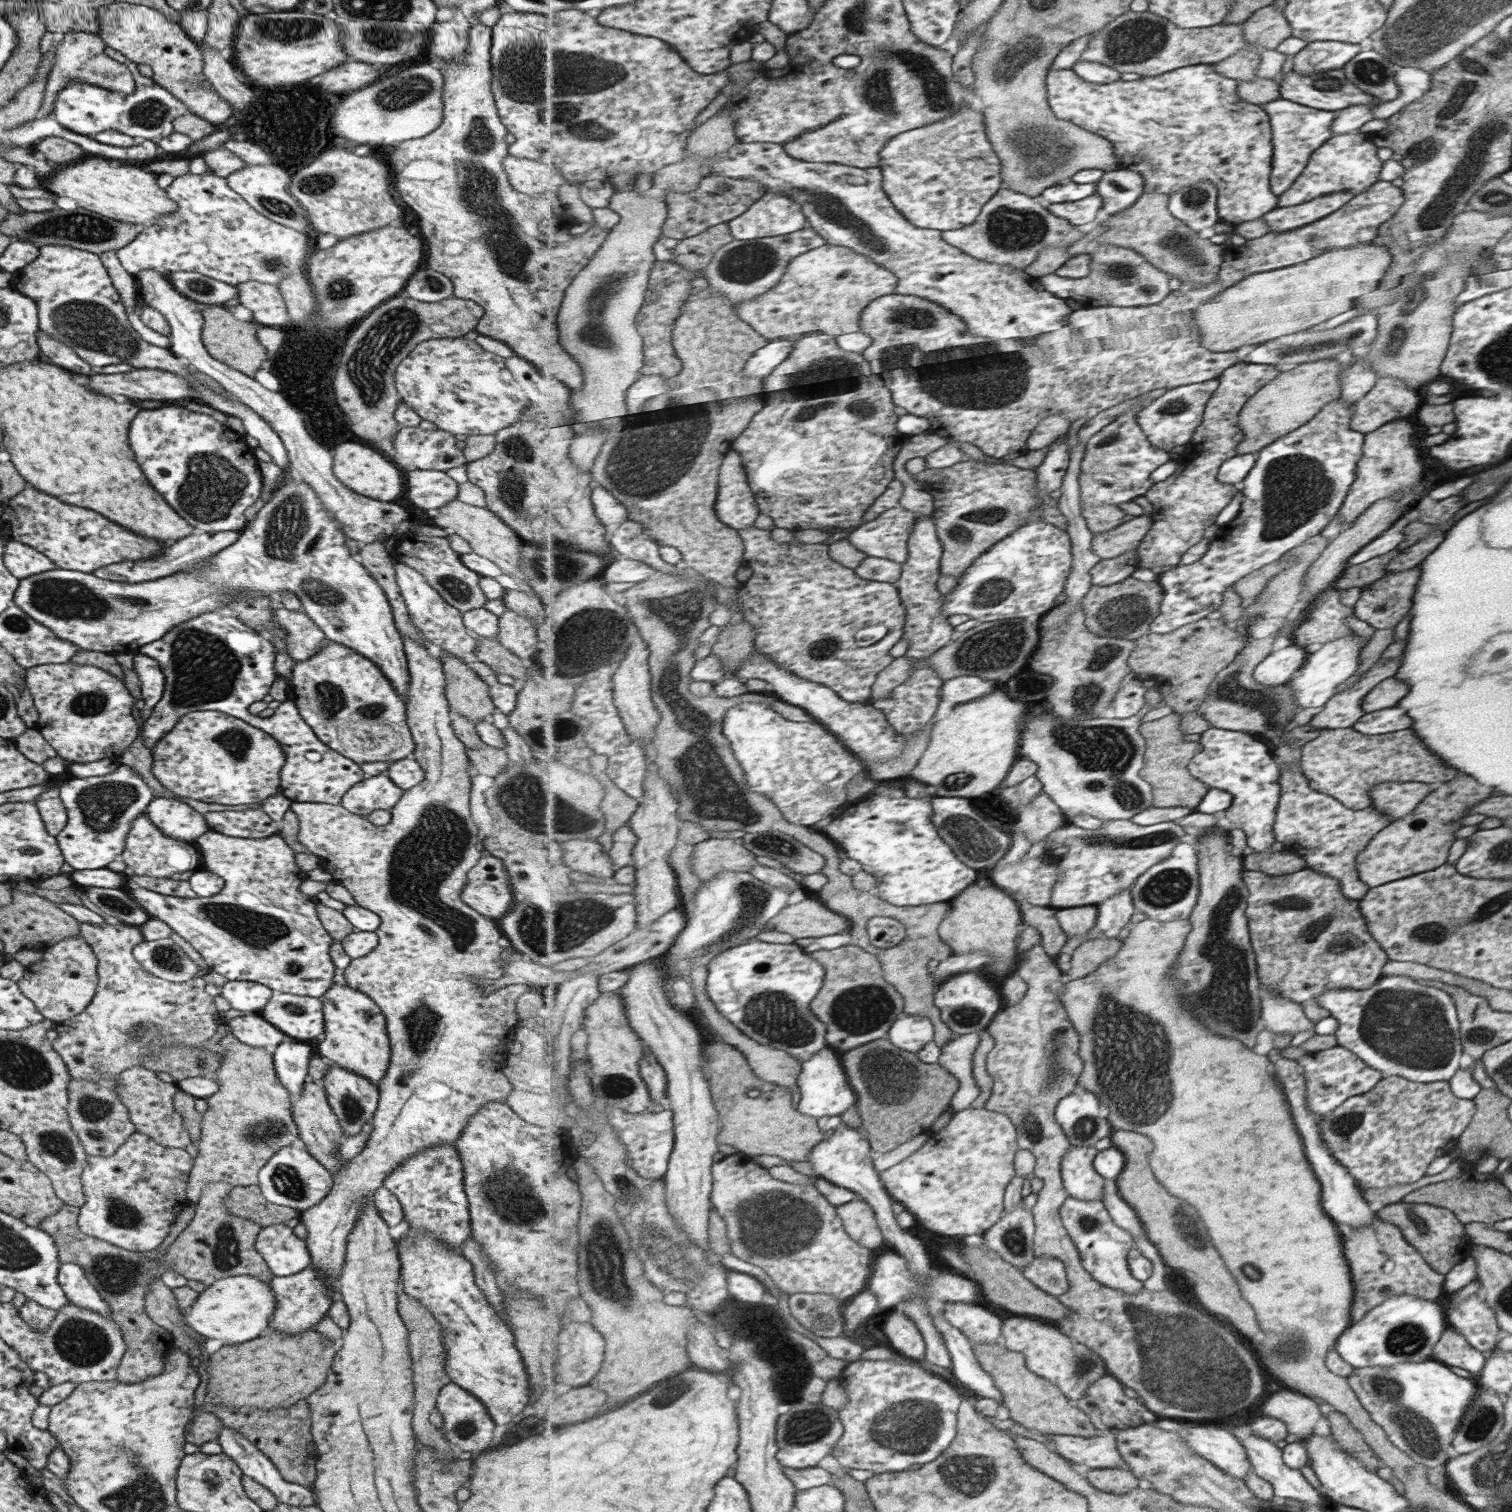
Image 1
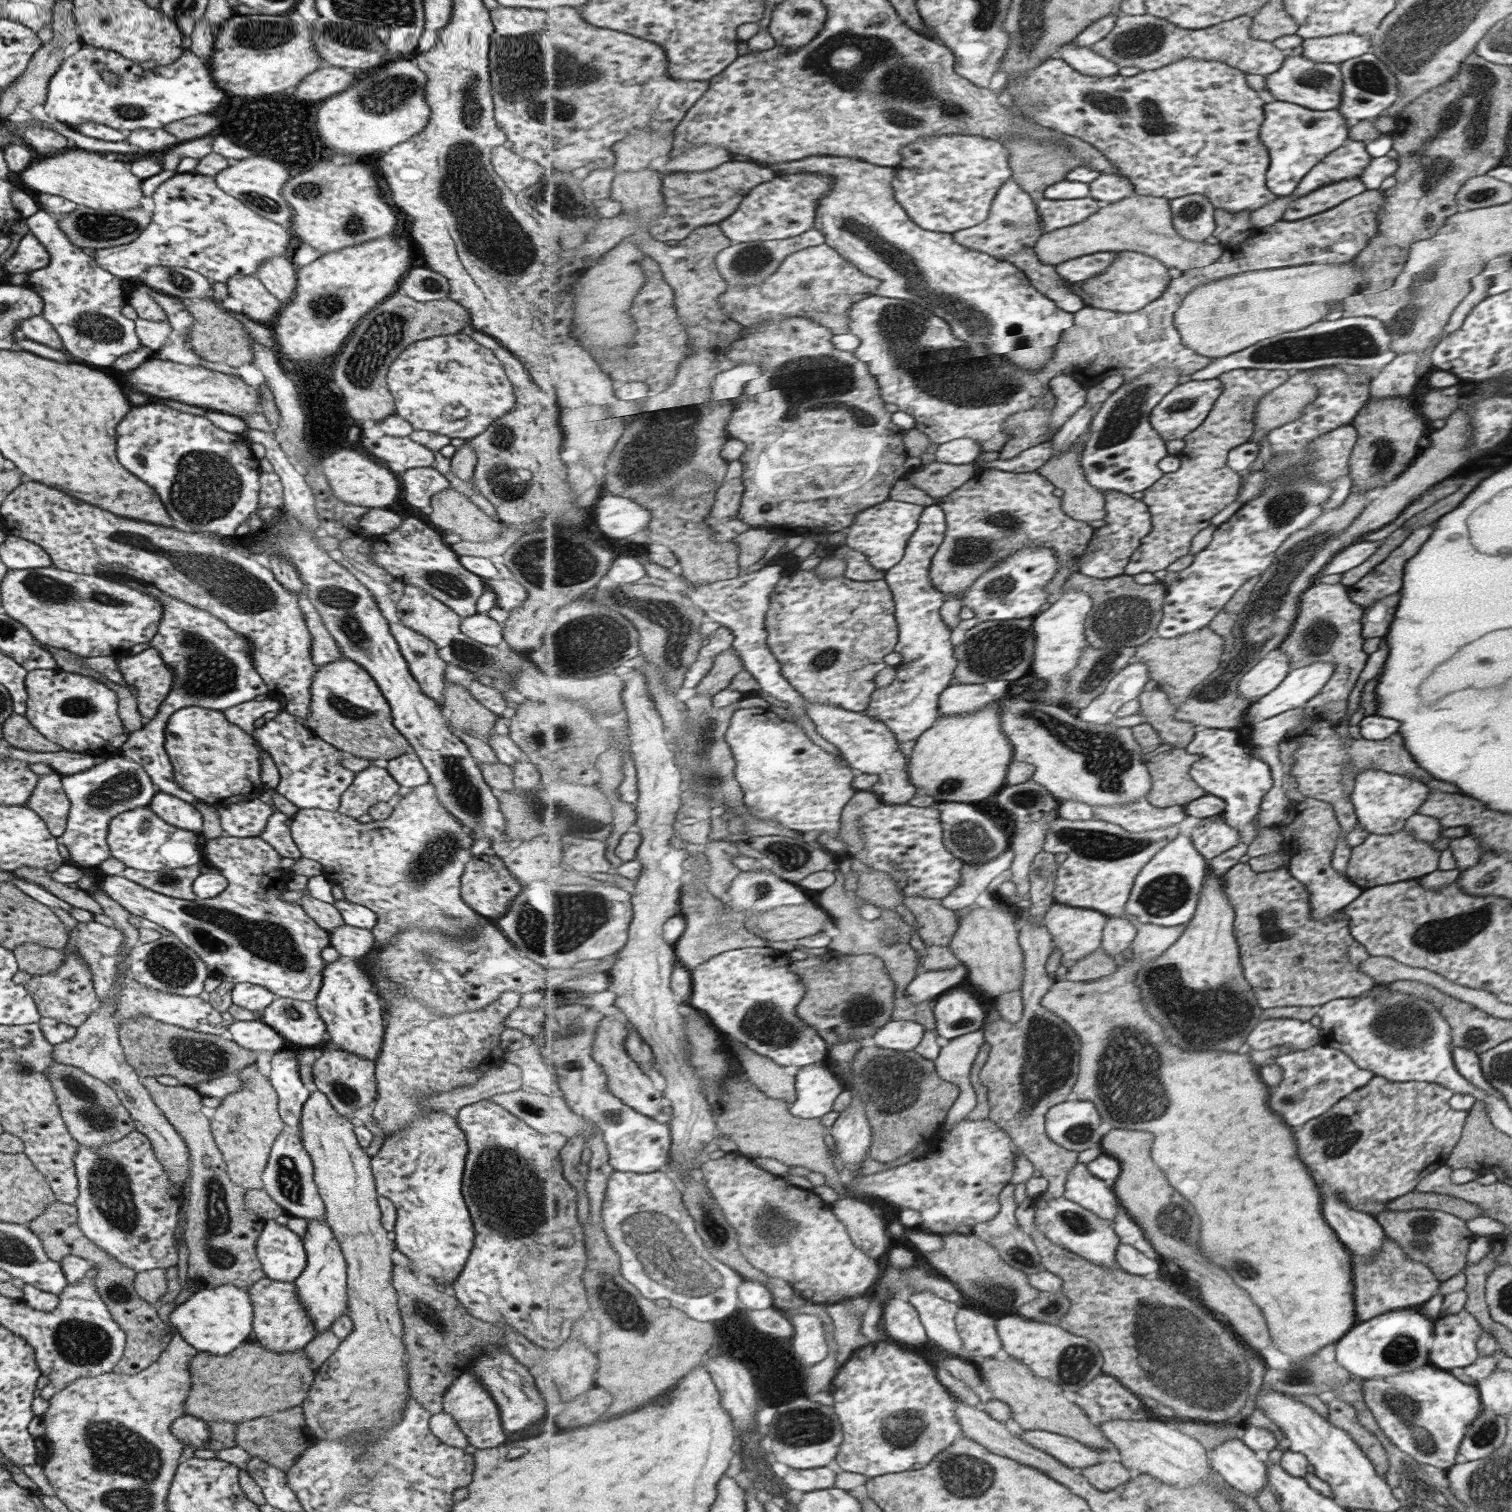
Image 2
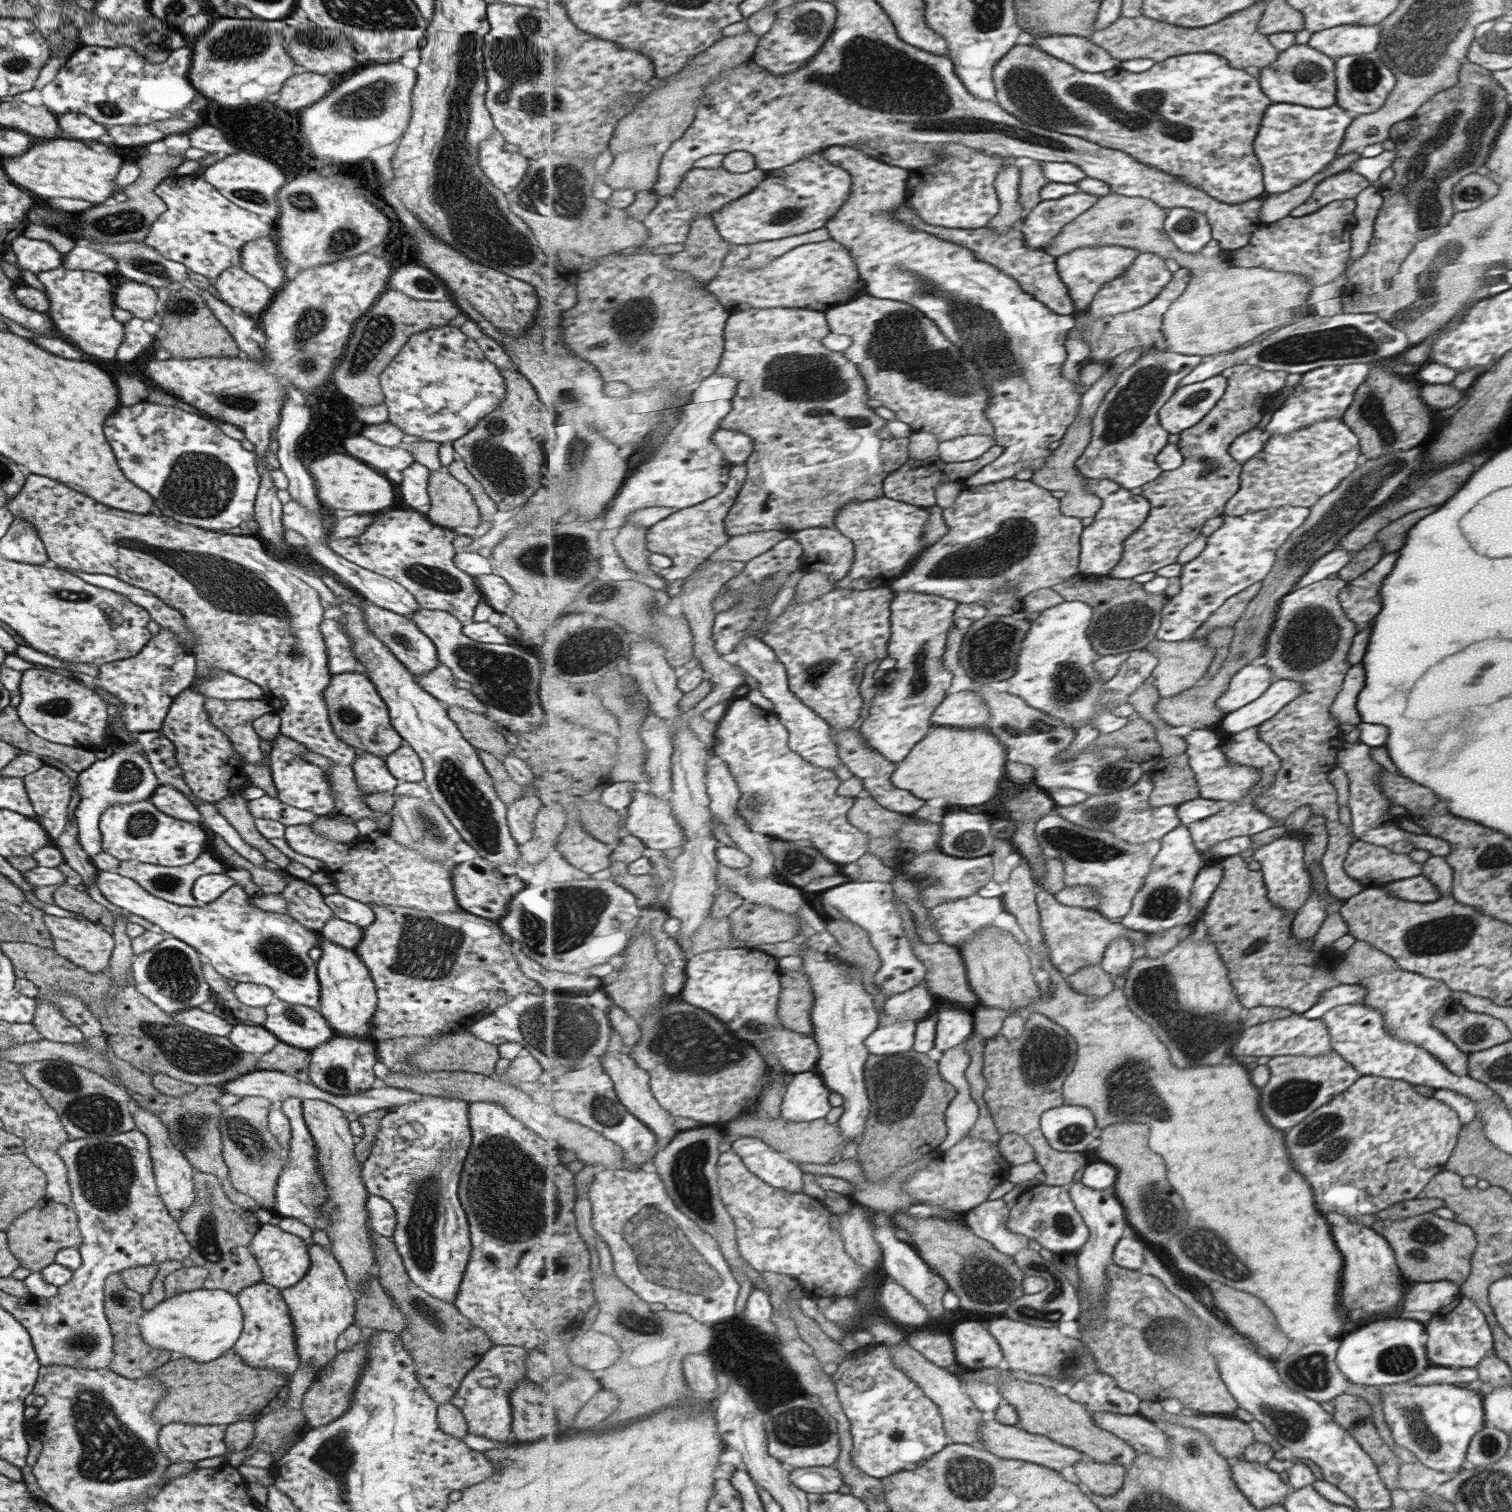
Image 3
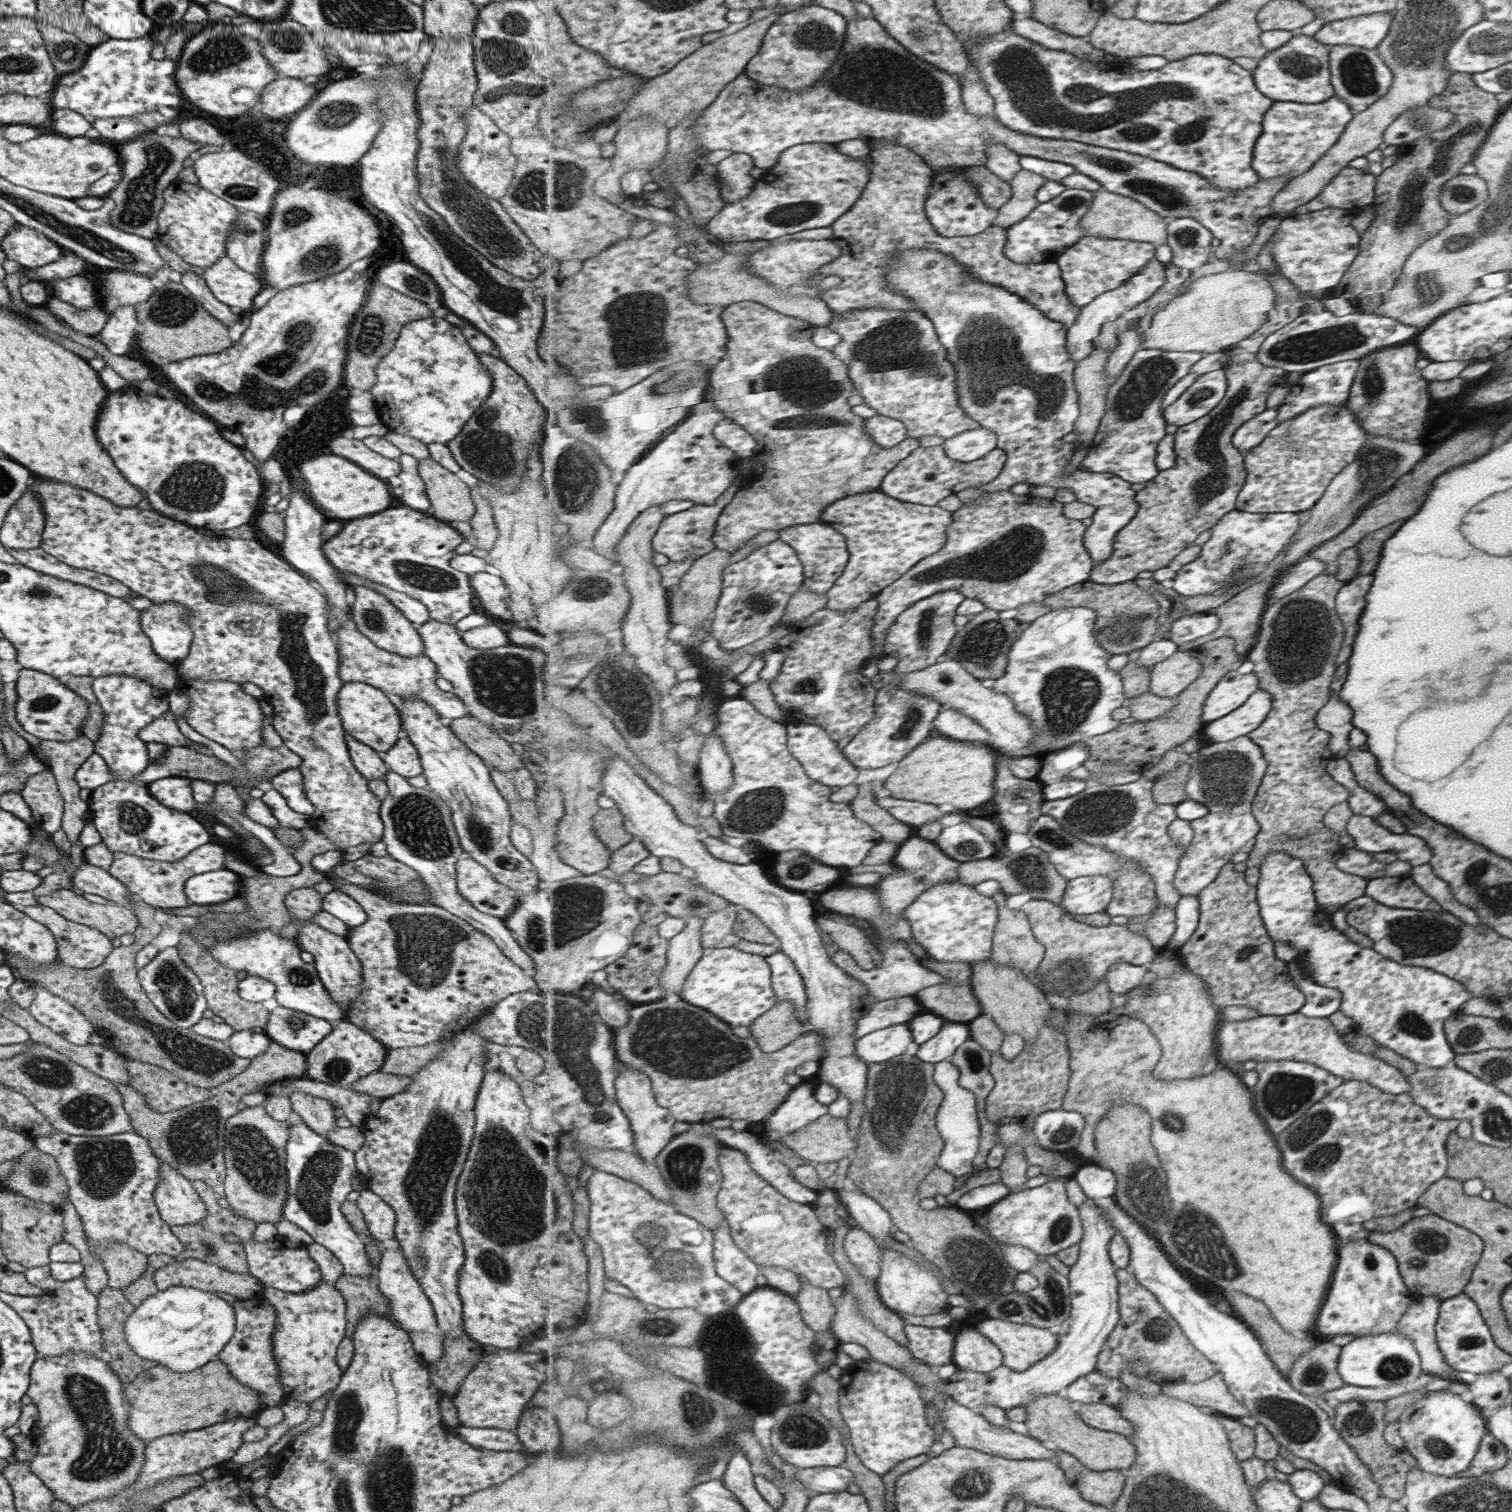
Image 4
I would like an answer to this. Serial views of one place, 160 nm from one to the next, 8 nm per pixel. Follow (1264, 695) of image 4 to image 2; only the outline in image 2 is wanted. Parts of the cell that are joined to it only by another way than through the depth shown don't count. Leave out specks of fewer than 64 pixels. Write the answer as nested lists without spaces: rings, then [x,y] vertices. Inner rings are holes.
[[[1317,662],[1288,671],[1285,678],[1271,691],[1250,704],[1244,724],[1250,726],[1282,712],[1303,707],[1315,698],[1333,674],[1333,664]]]

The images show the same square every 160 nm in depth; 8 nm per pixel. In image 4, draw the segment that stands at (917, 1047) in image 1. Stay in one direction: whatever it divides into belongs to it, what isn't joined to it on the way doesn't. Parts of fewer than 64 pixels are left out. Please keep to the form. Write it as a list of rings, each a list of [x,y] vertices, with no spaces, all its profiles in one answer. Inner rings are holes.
[[[908,1023],[871,1032],[856,1041],[856,1053],[869,1065],[885,1063],[904,1055],[914,1041],[912,1028]]]

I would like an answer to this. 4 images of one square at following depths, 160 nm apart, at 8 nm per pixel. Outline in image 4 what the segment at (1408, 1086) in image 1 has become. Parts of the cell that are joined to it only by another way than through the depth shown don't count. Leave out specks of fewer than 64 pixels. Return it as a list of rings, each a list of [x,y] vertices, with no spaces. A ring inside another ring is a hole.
[[[1350,1080],[1344,1081],[1335,1090],[1329,1091],[1323,1099],[1312,1104],[1296,1122],[1291,1123],[1285,1132],[1279,1134],[1277,1144],[1281,1144],[1281,1156],[1285,1156],[1285,1168],[1289,1168],[1289,1172],[1293,1172],[1293,1178],[1301,1180],[1301,1184],[1309,1184],[1309,1188],[1313,1188],[1313,1192],[1317,1192],[1317,1196],[1321,1196],[1321,1200],[1325,1200],[1325,1208],[1323,1208],[1325,1216],[1327,1216],[1325,1222],[1329,1222],[1329,1224],[1333,1224],[1333,1222],[1359,1224],[1359,1222],[1367,1222],[1369,1219],[1383,1215],[1395,1215],[1405,1208],[1411,1208],[1415,1204],[1415,1200],[1419,1199],[1431,1184],[1445,1174],[1445,1140],[1449,1132],[1455,1130],[1457,1125],[1458,1120],[1438,1119],[1426,1113],[1425,1109],[1417,1105],[1407,1093],[1386,1093],[1368,1082]]]

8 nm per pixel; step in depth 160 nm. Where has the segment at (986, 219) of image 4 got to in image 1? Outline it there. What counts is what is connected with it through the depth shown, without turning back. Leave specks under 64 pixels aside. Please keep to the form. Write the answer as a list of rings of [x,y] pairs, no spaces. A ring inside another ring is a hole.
[[[978,101],[965,103],[948,119],[907,131],[880,152],[884,190],[893,204],[919,228],[952,231],[969,227],[1004,185],[1003,164],[985,132]]]

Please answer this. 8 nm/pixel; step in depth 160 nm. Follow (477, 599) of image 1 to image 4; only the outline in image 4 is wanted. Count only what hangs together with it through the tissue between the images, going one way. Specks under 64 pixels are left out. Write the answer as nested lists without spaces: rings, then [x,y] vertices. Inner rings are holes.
[[[409,507],[387,508],[385,512],[377,512],[373,516],[344,522],[341,531],[322,543],[321,549],[328,561],[339,571],[347,571],[354,575],[368,578],[370,581],[385,585],[418,600],[427,610],[429,619],[454,625],[458,620],[473,612],[472,586],[468,575],[449,566],[455,555],[455,546],[461,544],[463,537],[451,526],[436,520]]]

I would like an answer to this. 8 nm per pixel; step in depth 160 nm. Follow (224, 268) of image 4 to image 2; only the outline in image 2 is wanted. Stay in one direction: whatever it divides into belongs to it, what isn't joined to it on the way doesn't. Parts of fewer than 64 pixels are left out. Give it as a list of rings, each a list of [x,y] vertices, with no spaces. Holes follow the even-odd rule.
[[[235,275],[226,280],[228,296],[241,301],[241,313],[249,320],[269,325],[282,304],[254,275]]]

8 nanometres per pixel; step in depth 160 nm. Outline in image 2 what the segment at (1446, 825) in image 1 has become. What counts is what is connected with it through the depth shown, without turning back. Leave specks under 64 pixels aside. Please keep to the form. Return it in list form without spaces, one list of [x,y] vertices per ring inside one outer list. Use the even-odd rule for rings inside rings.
[[[1403,828],[1391,834],[1378,835],[1369,833],[1361,844],[1353,847],[1352,856],[1344,875],[1348,881],[1351,881],[1353,885],[1362,890],[1383,884],[1400,883],[1405,880],[1418,879],[1437,871],[1437,858],[1439,855],[1438,850],[1431,847],[1431,843],[1415,839],[1409,831],[1407,832]]]

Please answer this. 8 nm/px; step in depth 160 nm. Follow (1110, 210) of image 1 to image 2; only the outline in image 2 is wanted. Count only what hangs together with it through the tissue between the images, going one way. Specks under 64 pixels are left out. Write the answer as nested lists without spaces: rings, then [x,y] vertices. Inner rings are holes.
[[[1101,173],[1091,185],[1090,196],[1105,204],[1117,203],[1135,193],[1134,185],[1129,178],[1121,175]]]

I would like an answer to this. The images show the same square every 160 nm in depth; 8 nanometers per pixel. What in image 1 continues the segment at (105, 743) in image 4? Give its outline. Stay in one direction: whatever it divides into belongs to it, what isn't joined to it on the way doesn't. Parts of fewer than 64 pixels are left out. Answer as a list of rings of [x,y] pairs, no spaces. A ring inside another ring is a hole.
[[[135,653],[131,668],[137,673],[140,682],[141,699],[144,708],[150,709],[161,698],[164,676],[159,666],[149,656]],[[118,766],[101,776],[73,776],[61,782],[58,795],[66,810],[65,826],[54,836],[65,864],[72,869],[96,870],[118,860],[124,851],[126,831],[137,815],[144,814],[154,794],[129,768]]]

